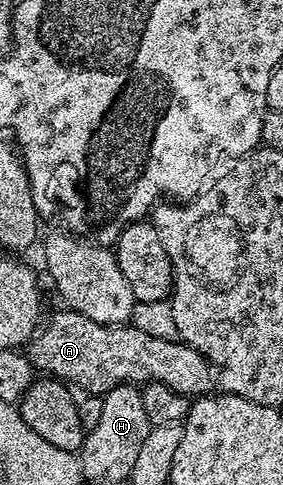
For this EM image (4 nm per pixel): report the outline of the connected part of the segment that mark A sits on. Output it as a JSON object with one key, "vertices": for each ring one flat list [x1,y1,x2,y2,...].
{"vertices":[[66,307,60,308,60,313,55,313,51,318,46,318,45,324,36,332,35,336,27,342,25,355,31,361,31,366,40,374,67,385,77,384,89,395,104,395,110,389,128,383,146,383,156,381,181,396,194,399,210,394,211,381,213,385,213,366,210,361,203,358,196,349,183,344,176,339,161,339,157,335,149,335,145,331,136,329,134,325,102,325,93,323,93,319,85,319,77,311]]}

